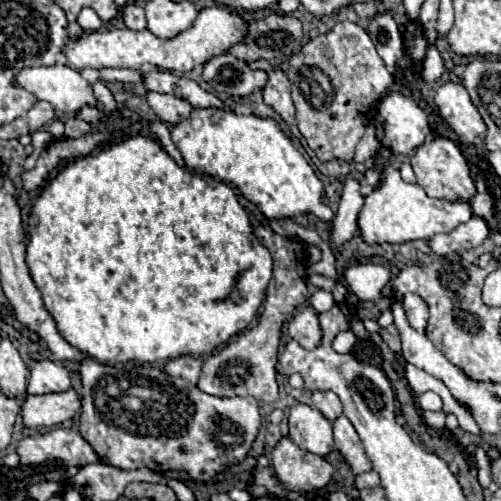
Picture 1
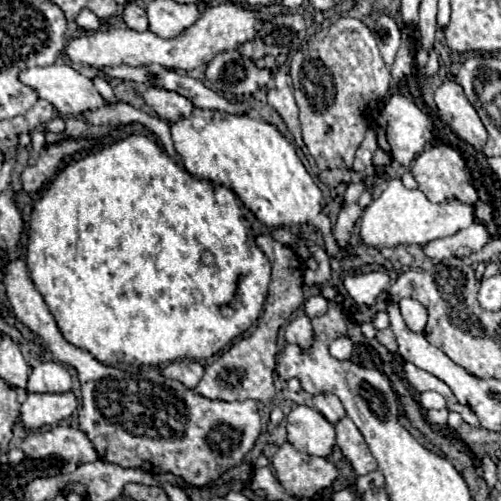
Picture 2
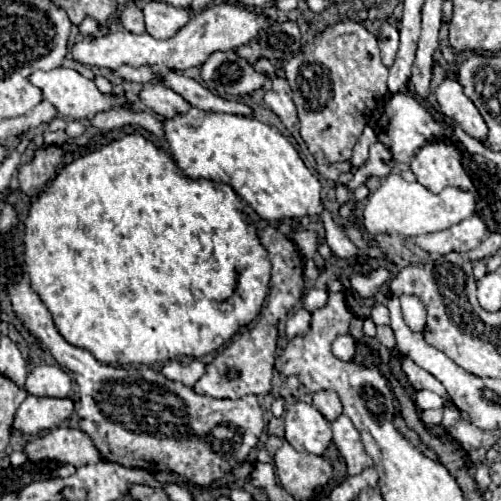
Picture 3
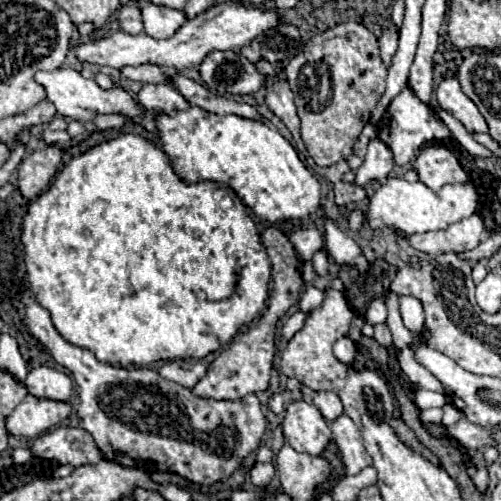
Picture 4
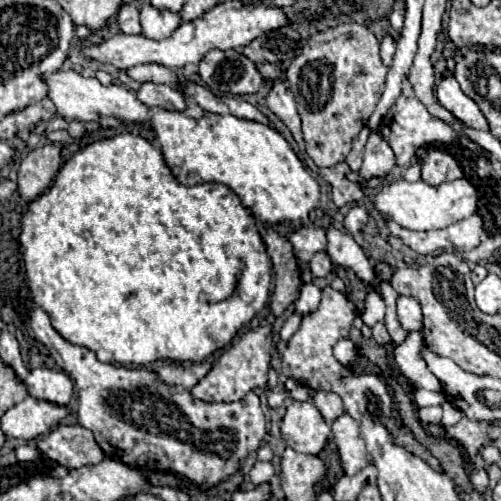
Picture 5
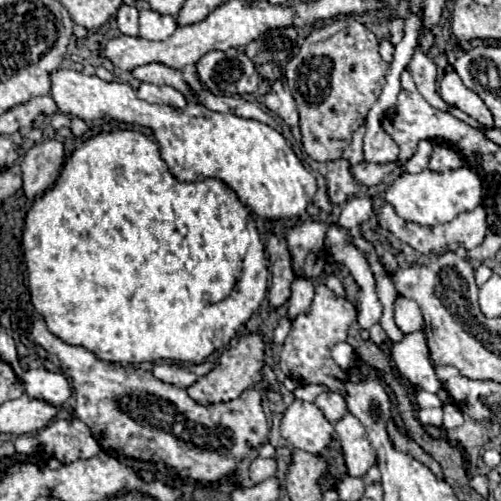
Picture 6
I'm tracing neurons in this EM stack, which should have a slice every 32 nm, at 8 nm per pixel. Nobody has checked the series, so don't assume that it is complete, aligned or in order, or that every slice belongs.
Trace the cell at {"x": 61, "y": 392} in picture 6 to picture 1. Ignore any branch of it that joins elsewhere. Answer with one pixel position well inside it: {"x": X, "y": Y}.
{"x": 45, "y": 377}

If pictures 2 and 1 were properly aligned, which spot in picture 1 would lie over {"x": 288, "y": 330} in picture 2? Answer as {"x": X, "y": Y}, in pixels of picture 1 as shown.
{"x": 290, "y": 325}

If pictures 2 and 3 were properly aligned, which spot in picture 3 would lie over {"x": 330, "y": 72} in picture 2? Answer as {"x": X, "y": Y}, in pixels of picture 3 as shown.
{"x": 328, "y": 75}

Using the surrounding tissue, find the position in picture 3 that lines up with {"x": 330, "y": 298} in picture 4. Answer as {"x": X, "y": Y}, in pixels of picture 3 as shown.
{"x": 330, "y": 298}

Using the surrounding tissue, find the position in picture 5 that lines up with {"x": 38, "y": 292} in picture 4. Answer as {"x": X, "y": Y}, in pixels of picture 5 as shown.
{"x": 38, "y": 292}

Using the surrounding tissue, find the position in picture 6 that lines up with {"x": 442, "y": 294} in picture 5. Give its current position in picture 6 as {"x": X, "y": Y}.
{"x": 446, "y": 295}

